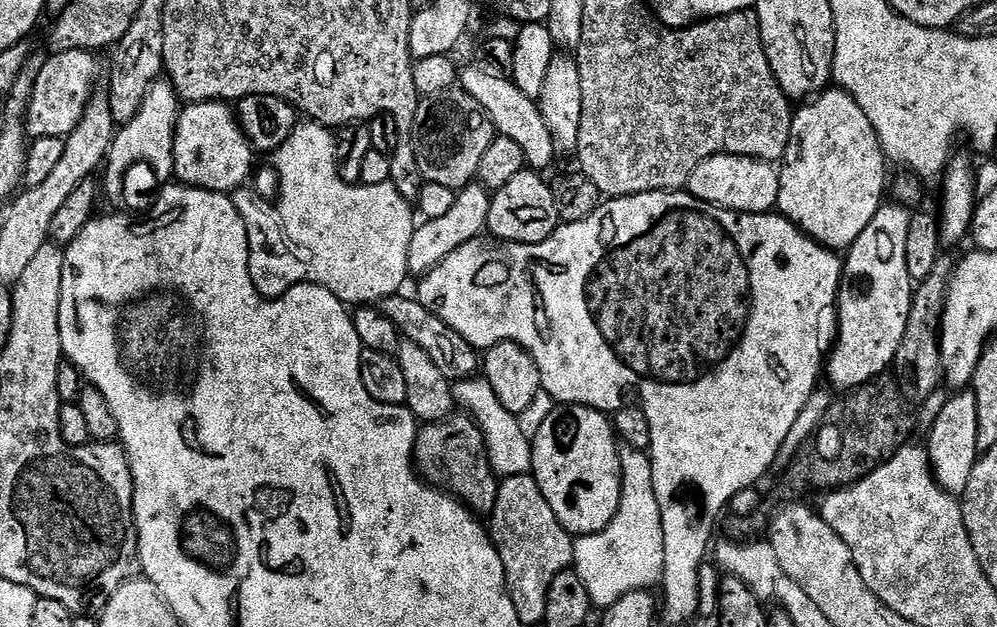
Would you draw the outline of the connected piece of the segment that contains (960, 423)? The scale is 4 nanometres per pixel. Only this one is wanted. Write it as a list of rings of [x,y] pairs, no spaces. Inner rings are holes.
[[[962,390],[949,397],[942,408],[934,426],[928,430],[928,459],[932,463],[933,476],[939,484],[952,495],[960,496],[970,480],[970,474],[979,460],[978,442],[978,404],[970,390]],[[956,395],[956,396],[955,396]]]

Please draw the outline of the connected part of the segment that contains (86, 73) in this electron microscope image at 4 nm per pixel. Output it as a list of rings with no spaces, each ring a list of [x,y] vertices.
[[[70,50],[48,56],[46,66],[34,82],[34,94],[30,98],[24,124],[32,140],[38,138],[58,138],[64,140],[82,121],[83,112],[97,91],[96,79],[101,79],[102,68],[97,57],[90,52]]]

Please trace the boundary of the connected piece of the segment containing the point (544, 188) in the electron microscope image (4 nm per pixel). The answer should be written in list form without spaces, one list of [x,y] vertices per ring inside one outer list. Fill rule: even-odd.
[[[525,170],[502,186],[490,199],[487,231],[495,239],[509,240],[515,244],[537,244],[560,227],[558,210],[554,207],[554,194],[551,183],[543,180],[541,173],[536,170]]]

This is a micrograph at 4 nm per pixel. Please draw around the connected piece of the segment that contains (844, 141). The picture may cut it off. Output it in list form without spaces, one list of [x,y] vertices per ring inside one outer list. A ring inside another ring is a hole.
[[[839,86],[829,87],[827,90],[811,97],[807,102],[801,103],[792,113],[790,142],[786,146],[786,154],[778,168],[780,185],[778,186],[778,202],[776,203],[776,208],[778,209],[779,215],[785,216],[794,227],[806,233],[810,239],[817,240],[818,243],[823,244],[826,248],[847,250],[852,247],[853,242],[858,238],[858,234],[862,234],[862,230],[866,230],[866,226],[870,226],[874,214],[878,214],[878,210],[885,203],[886,180],[884,184],[884,167],[886,167],[886,161],[882,146],[878,142],[878,134],[874,134],[874,126],[870,126],[870,118],[866,118],[862,106],[858,106],[858,102],[854,97],[849,92],[845,92],[843,88]]]

